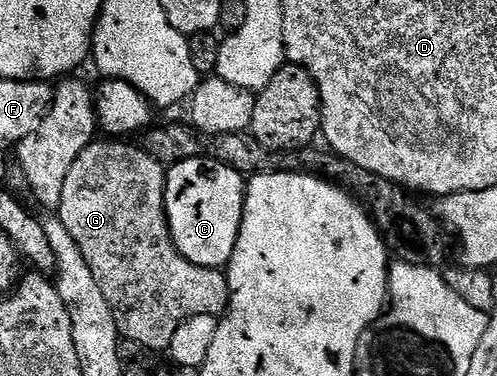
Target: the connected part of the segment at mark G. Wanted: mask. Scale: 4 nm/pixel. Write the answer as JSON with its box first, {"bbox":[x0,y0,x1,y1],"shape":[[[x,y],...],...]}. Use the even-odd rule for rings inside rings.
{"bbox":[58,138,229,353],"shape":[[[100,138],[90,146],[86,146],[86,150],[82,150],[82,154],[78,154],[78,162],[74,162],[74,166],[70,166],[70,174],[66,174],[66,183],[62,185],[62,198],[58,209],[58,219],[62,222],[62,226],[66,226],[66,230],[70,230],[70,238],[74,238],[82,258],[86,260],[86,266],[90,266],[90,274],[94,274],[94,282],[98,282],[98,290],[102,290],[102,298],[106,298],[106,302],[110,302],[110,306],[114,310],[114,322],[118,326],[121,337],[125,341],[133,340],[134,343],[141,344],[142,347],[149,348],[152,352],[161,353],[170,346],[170,338],[174,338],[174,330],[178,330],[178,326],[182,326],[182,322],[186,322],[198,314],[210,314],[217,318],[223,316],[228,311],[229,293],[228,278],[221,269],[203,268],[197,264],[191,264],[176,248],[176,243],[172,241],[164,205],[165,179],[165,165],[159,164],[150,153],[144,151],[143,147],[136,145],[135,148],[132,142],[125,142],[120,138]]]}

